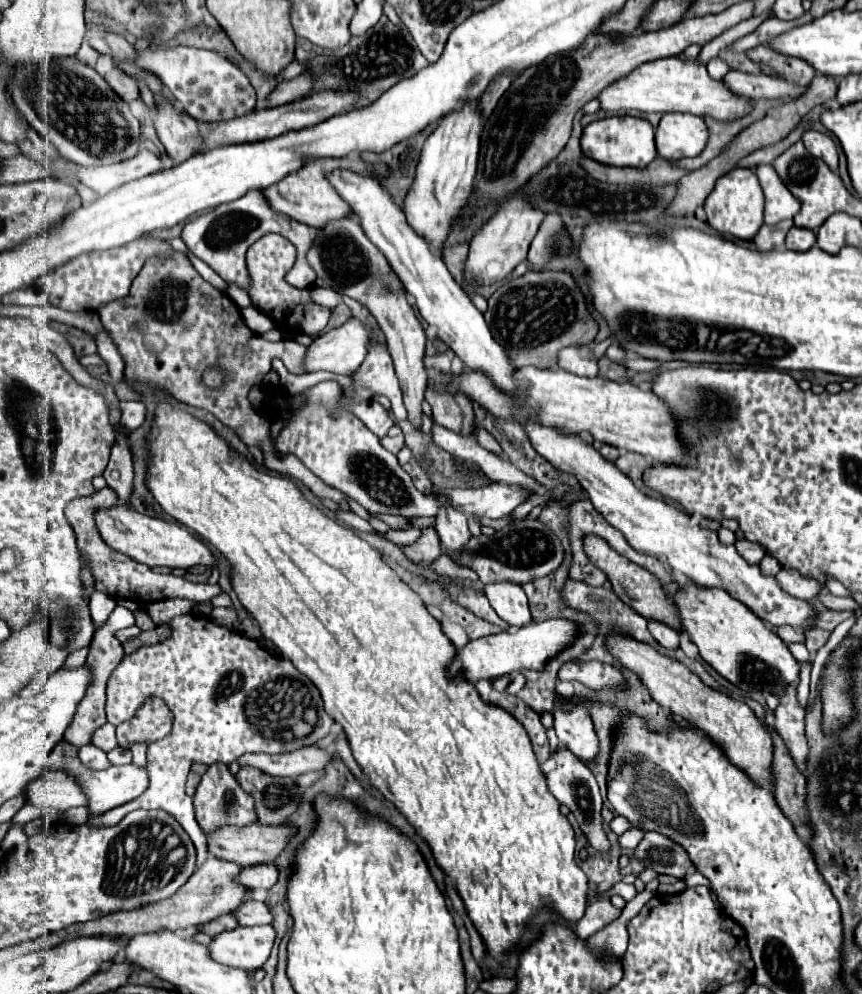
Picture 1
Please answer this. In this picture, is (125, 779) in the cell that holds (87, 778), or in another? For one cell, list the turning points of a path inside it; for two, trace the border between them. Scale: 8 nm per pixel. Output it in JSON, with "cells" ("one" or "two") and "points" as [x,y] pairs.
{"cells":"one","points":[[110,788]]}

